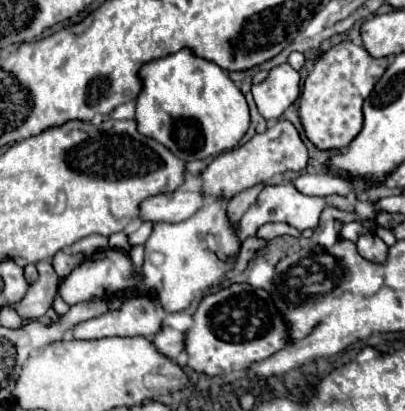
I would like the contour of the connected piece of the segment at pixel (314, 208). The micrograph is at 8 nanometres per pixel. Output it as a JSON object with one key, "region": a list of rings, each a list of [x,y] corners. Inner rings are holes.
{"region":[[[280,182],[280,184],[276,184],[276,186],[266,186],[266,188],[260,192],[256,204],[252,204],[252,206],[246,210],[246,214],[242,216],[238,236],[240,236],[240,240],[246,240],[248,236],[254,236],[256,230],[258,230],[262,224],[266,224],[266,222],[286,222],[286,224],[294,226],[296,230],[300,230],[300,232],[304,232],[304,230],[308,230],[308,228],[314,230],[314,228],[320,226],[320,214],[322,214],[322,210],[324,210],[324,206],[334,206],[334,208],[338,206],[340,210],[346,210],[346,212],[352,212],[352,210],[354,210],[352,200],[346,198],[346,196],[330,196],[330,198],[306,196],[306,194],[298,192],[290,182]]]}

